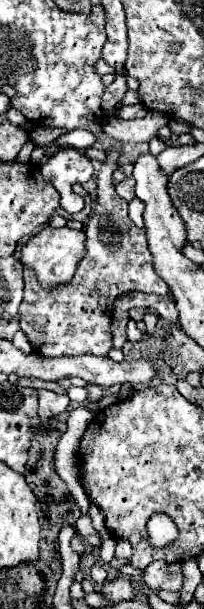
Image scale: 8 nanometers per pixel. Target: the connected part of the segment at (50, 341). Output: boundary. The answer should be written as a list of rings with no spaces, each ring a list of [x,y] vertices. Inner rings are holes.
[[[106,150],[106,162],[98,174],[96,208],[84,230],[86,254],[78,262],[74,278],[64,286],[46,290],[38,284],[32,270],[24,270],[26,288],[20,304],[20,328],[42,356],[106,356],[112,350],[112,316],[110,308],[104,306],[104,288],[120,288],[120,294],[148,292],[166,296],[170,292],[168,284],[164,284],[154,270],[144,228],[138,228],[128,218],[128,202],[122,200],[112,186],[112,172],[118,168],[118,156],[120,152]]]

